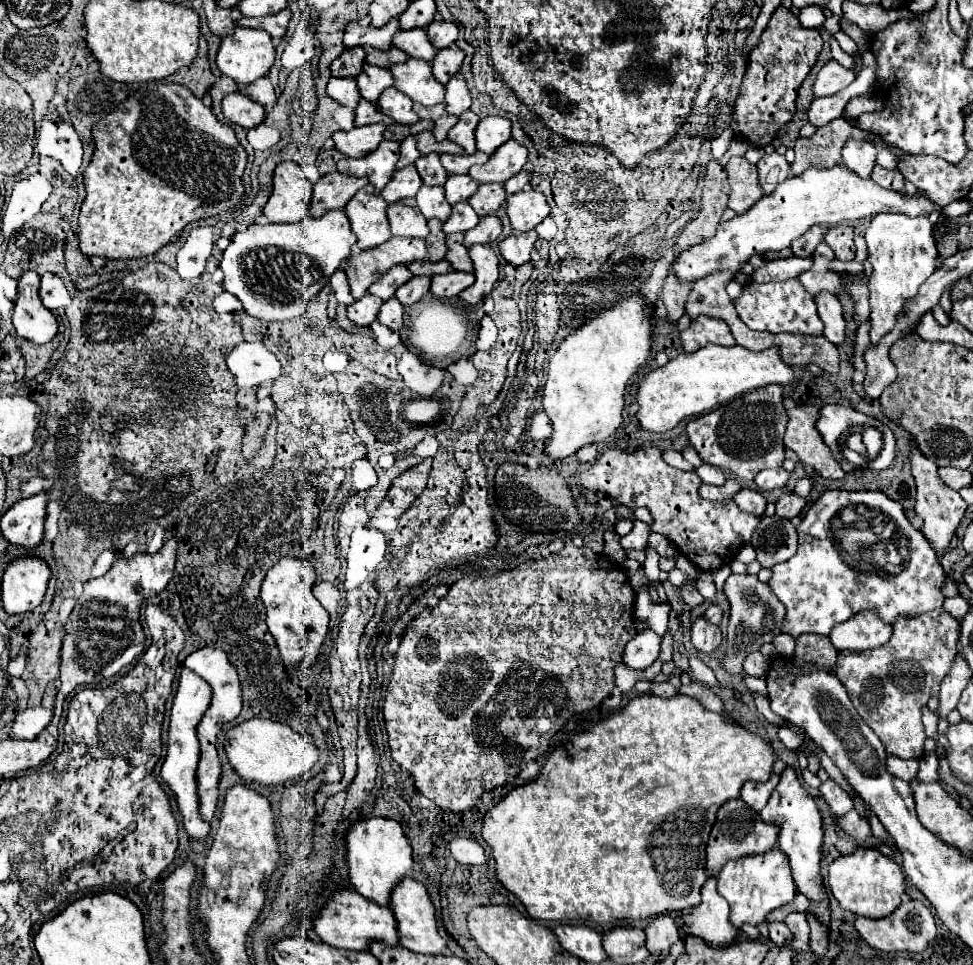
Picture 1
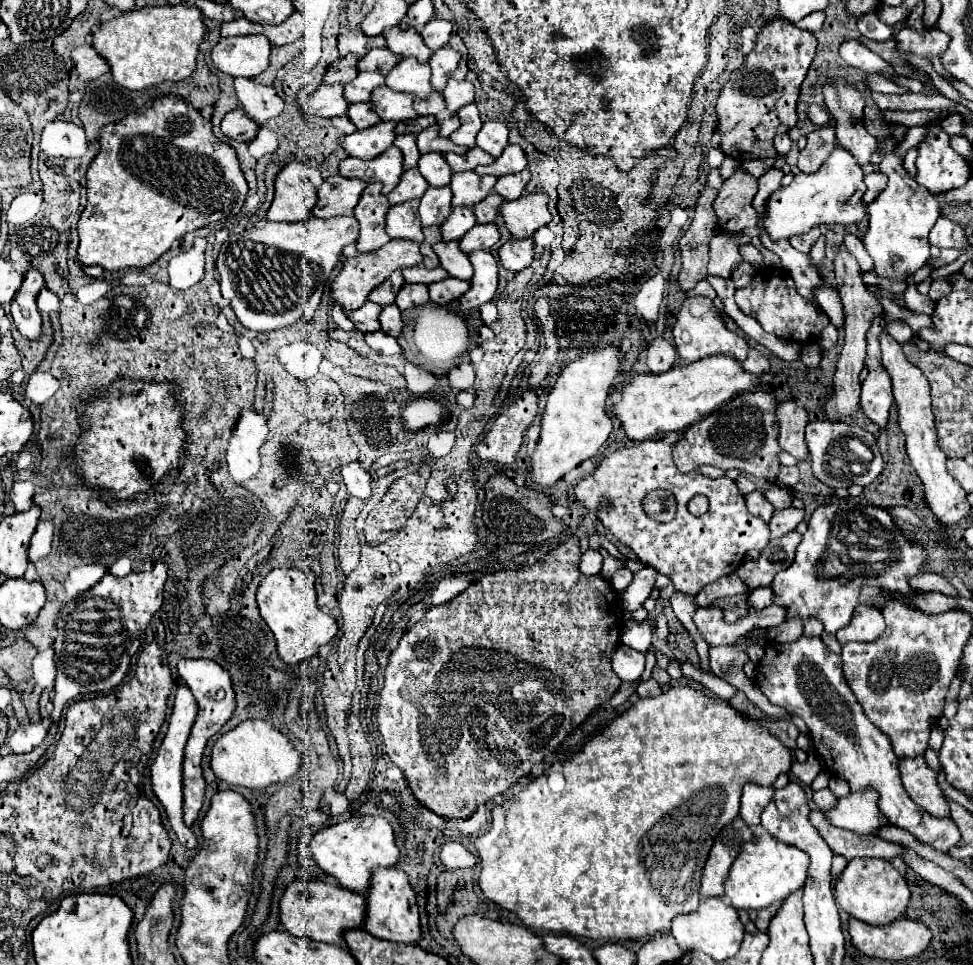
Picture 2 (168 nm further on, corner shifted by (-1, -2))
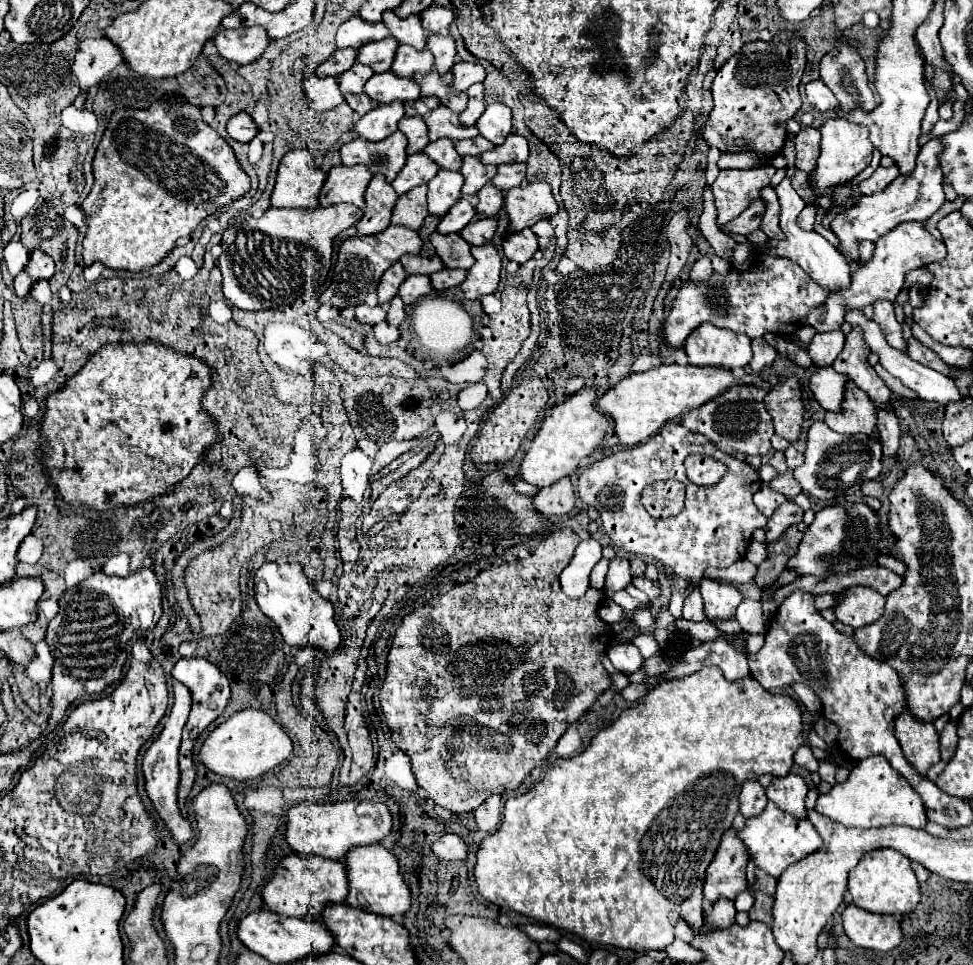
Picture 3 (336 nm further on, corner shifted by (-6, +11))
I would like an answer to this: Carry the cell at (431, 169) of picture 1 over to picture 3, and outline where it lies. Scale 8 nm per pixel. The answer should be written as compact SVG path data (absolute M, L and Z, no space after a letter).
M441 138L435 142L429 142L423 150L437 166L445 168L445 170L459 170L461 168L461 156L455 152L453 142L449 138Z

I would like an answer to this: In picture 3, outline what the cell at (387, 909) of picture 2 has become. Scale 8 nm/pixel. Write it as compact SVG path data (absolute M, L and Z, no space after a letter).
M357 846L349 850L347 870L349 870L349 898L347 904L365 912L373 912L379 916L405 916L405 912L411 908L411 888L405 882L397 858L383 848L377 846Z

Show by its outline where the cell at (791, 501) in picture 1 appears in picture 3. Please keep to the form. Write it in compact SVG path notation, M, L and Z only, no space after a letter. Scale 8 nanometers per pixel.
M785 502L781 504L773 516L769 518L767 522L767 528L765 528L765 536L767 536L767 542L775 542L789 526L793 524L799 524L803 520L803 508L797 506L795 502Z

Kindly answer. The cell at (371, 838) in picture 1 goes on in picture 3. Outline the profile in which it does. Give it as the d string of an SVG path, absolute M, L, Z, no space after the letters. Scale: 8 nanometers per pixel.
M347 800L337 804L313 804L301 802L287 812L287 830L285 840L295 852L307 856L321 856L337 862L345 862L345 856L355 846L377 844L391 834L393 818L385 804L369 800Z

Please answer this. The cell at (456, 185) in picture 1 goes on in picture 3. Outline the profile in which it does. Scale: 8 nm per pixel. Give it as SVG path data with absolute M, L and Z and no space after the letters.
M465 156L463 158L463 166L461 166L461 174L465 178L465 184L463 184L463 190L461 190L463 196L477 194L497 174L497 166L483 164L475 156Z

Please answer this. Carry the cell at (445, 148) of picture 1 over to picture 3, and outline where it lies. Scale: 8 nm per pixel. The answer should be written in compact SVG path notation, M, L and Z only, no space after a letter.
M439 106L437 110L429 112L425 116L425 124L429 128L429 140L439 140L439 138L451 138L453 142L457 140L465 140L465 138L475 138L479 134L479 130L475 126L461 126L459 122L459 116L445 108L445 106Z

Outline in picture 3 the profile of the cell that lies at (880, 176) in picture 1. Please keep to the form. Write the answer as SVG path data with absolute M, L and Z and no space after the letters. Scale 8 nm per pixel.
M879 166L879 168L871 174L871 178L859 182L859 190L861 190L861 194L867 194L867 196L869 196L869 194L875 194L875 192L881 192L881 190L885 190L897 176L899 176L899 174L897 174L897 168L895 168L895 166L889 166L889 168Z

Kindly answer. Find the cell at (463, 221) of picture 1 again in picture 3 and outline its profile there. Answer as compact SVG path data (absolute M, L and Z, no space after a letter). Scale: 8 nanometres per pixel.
M461 198L461 200L457 200L451 208L449 208L449 212L441 218L441 222L439 222L439 226L437 226L437 232L441 232L441 234L453 234L453 232L459 232L463 226L467 226L473 218L475 218L475 208L465 200L465 198Z

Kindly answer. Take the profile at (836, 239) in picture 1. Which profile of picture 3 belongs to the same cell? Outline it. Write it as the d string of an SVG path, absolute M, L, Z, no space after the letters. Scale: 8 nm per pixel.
M849 380L845 384L845 396L841 402L839 412L825 412L825 422L843 434L855 434L855 432L865 432L865 434L875 434L875 406L871 398Z

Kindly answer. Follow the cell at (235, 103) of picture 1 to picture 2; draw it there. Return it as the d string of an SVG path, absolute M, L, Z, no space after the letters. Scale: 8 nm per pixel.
M236 109L222 119L222 133L228 139L250 143L258 133L258 125L242 109Z

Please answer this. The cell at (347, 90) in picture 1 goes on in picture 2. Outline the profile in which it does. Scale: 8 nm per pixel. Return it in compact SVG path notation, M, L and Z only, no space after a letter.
M320 85L306 101L304 101L304 113L308 117L342 117L348 111L348 101L342 95L342 85Z

